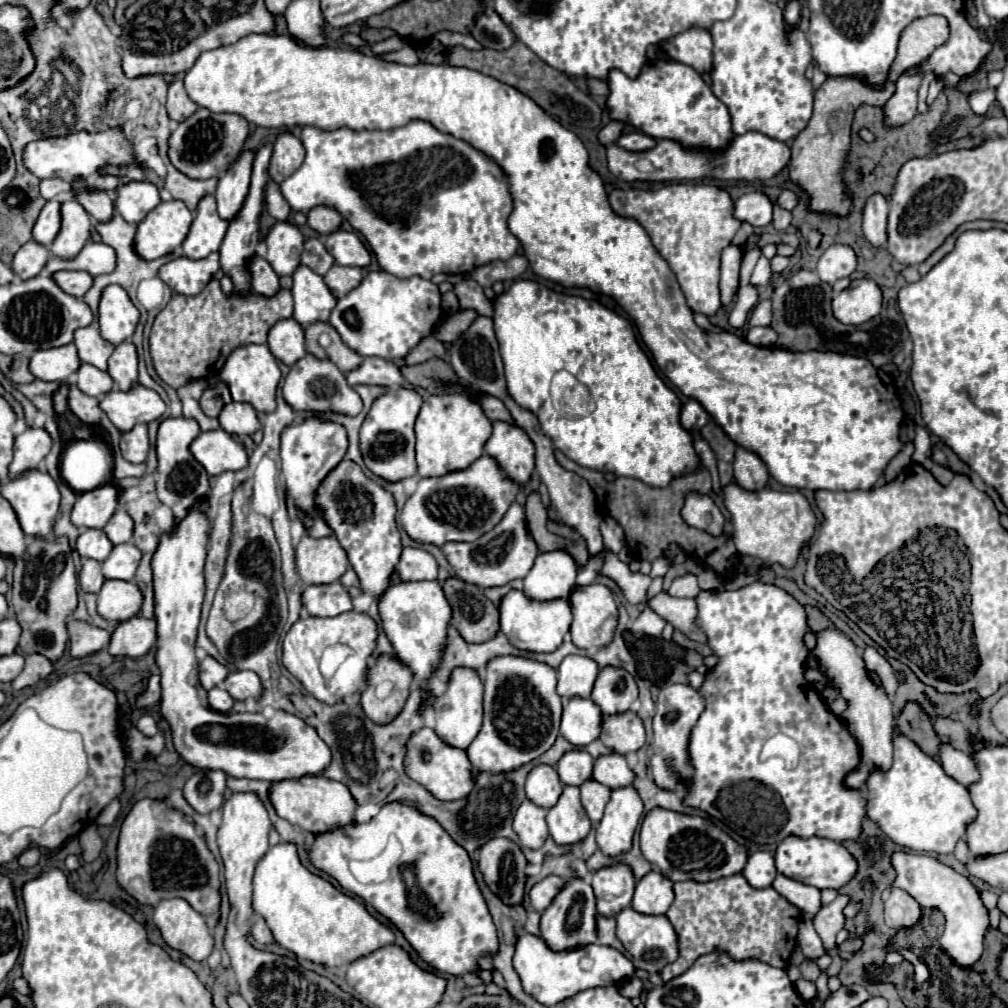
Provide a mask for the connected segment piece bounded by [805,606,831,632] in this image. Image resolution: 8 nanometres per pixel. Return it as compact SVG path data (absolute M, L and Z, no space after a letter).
M805 606L805 612L807 612L807 618L809 618L809 628L813 630L813 632L817 632L817 630L821 630L823 626L825 628L829 628L831 626L831 622L817 610L817 608L811 608L811 606Z

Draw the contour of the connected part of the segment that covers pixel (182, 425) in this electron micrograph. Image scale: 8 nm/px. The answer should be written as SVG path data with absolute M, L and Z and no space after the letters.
M165 418L159 424L157 430L157 458L159 458L159 466L157 466L157 496L163 504L167 504L173 514L175 514L175 522L185 518L187 510L195 504L197 498L209 498L211 496L211 488L209 488L209 476L205 472L205 468L201 464L197 464L197 460L193 458L193 454L189 452L189 444L197 438L199 434L199 424L193 418Z

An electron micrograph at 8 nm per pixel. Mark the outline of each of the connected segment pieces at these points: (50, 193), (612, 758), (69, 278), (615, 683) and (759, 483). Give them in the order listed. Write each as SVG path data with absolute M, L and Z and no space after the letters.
M45 178L45 180L41 180L39 188L41 188L41 196L45 200L51 200L51 198L63 194L63 192L69 192L71 184L65 182L65 180L61 180L61 178Z
M611 752L611 754L603 754L603 756L595 758L593 778L597 782L609 786L609 788L621 788L621 786L633 784L635 774L627 766L625 756L617 754L617 752Z
M59 270L57 274L53 274L53 280L55 284L71 294L71 296L77 296L81 298L89 288L91 288L91 282L93 282L93 276L87 274L87 272L69 272L69 270Z
M605 666L593 686L591 700L601 708L603 714L617 714L629 710L631 702L637 698L635 678L617 666Z
M737 448L733 468L735 468L735 482L741 488L745 488L749 492L757 492L767 486L769 472L757 454L753 454L745 448Z

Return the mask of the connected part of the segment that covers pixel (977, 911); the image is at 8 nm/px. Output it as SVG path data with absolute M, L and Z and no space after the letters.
M893 852L891 866L895 868L895 880L891 888L897 886L909 892L923 908L937 908L945 916L945 932L941 936L941 946L945 952L965 968L971 968L983 954L983 940L989 928L989 910L981 900L979 888L963 874L941 864L937 858L915 852Z

